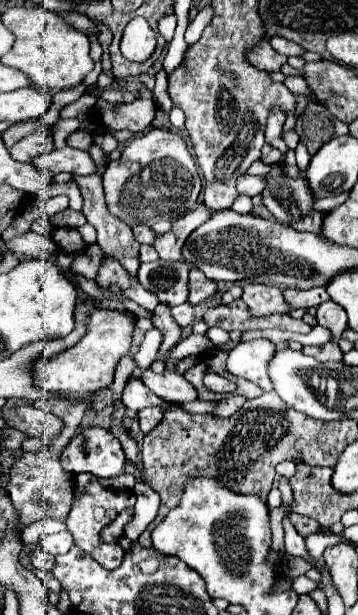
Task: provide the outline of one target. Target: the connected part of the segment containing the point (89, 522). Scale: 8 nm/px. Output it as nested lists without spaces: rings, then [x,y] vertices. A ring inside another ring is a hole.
[[[90,482],[86,486],[86,494],[80,500],[72,502],[70,514],[66,518],[66,528],[74,534],[76,546],[86,550],[96,558],[98,564],[102,564],[106,570],[114,570],[124,560],[124,550],[118,544],[108,544],[102,540],[102,528],[108,526],[124,508],[132,508],[136,504],[136,494],[132,490],[114,490],[106,488],[100,482]]]

